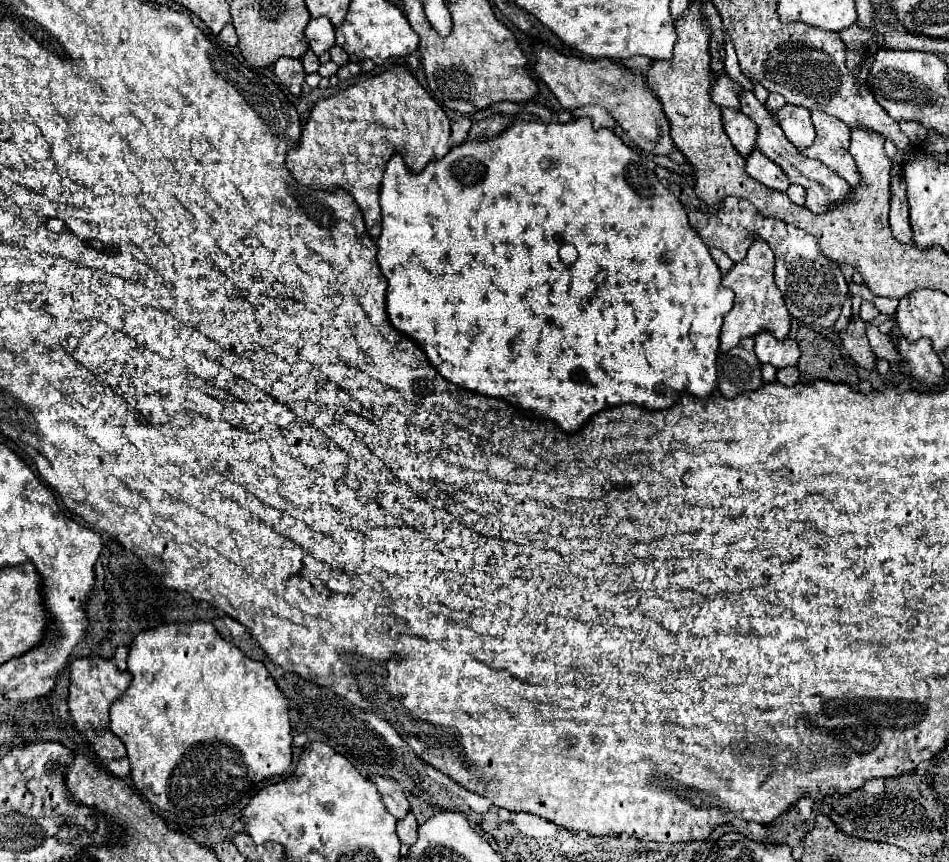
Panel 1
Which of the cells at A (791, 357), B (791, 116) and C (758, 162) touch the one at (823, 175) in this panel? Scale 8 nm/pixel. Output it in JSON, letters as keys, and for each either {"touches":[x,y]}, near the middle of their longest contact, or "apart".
{"A":"apart","B":{"touches":[784,134]},"C":{"touches":[776,164]}}

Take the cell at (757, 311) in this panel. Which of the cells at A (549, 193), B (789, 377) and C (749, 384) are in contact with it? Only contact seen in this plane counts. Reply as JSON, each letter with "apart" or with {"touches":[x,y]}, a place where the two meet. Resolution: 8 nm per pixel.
{"A":{"touches":[728,311]},"B":"apart","C":{"touches":[737,344]}}

